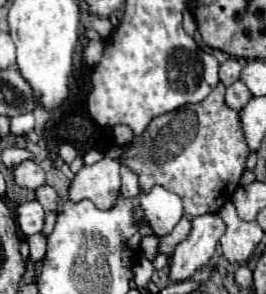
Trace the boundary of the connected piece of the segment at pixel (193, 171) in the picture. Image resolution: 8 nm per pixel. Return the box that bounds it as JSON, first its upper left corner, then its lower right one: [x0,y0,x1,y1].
[122,83,248,253]

